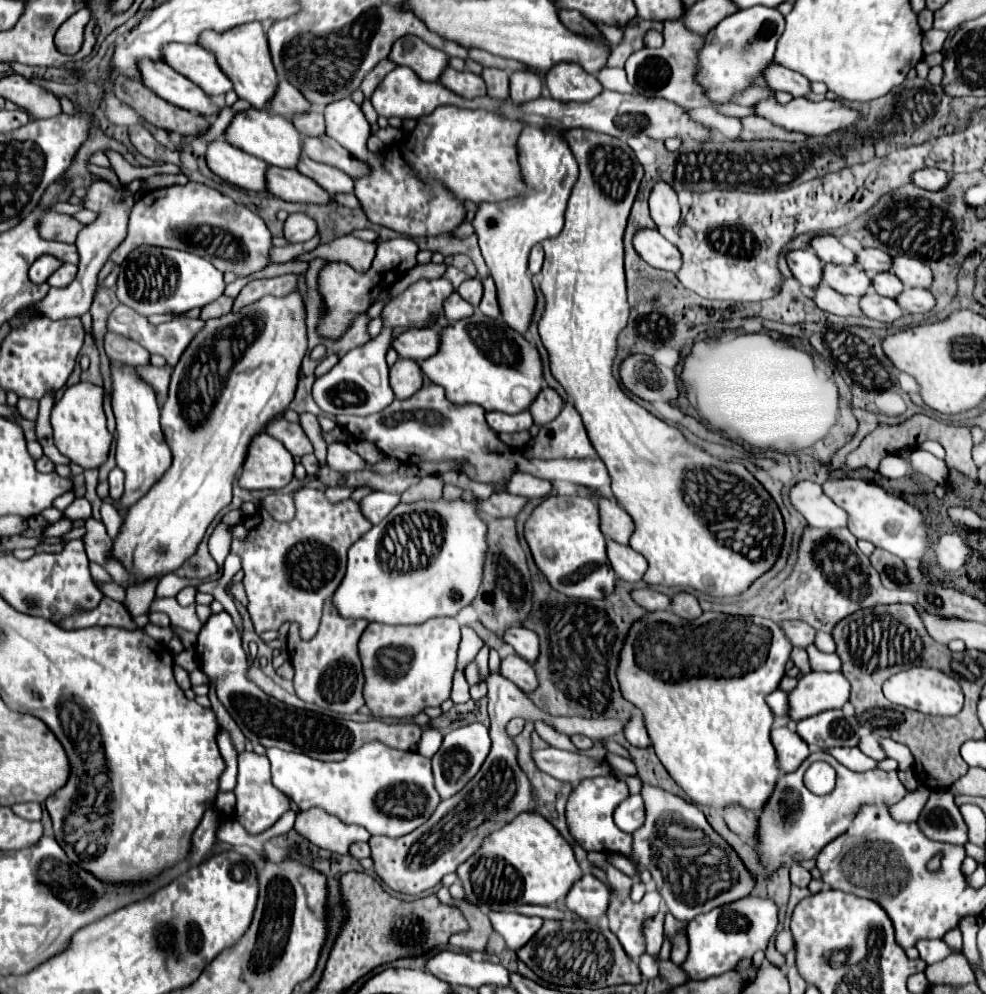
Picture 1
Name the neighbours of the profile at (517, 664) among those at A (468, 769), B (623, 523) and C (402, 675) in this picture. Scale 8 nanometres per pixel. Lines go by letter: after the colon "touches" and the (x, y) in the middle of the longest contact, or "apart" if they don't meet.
A: apart
B: apart
C: apart

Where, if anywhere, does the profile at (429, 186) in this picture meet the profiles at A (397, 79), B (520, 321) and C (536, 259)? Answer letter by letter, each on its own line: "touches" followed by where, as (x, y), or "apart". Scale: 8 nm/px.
A: touches (456, 105)
B: touches (519, 174)
C: apart

